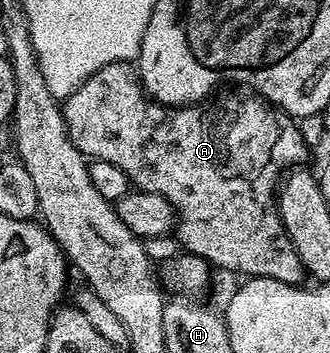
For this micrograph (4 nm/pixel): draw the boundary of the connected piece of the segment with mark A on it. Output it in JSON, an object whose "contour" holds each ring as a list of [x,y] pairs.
{"contour":[[[130,63],[110,64],[97,74],[93,74],[88,80],[85,80],[73,94],[69,94],[67,99],[62,101],[63,118],[69,138],[78,152],[91,160],[100,160],[101,162],[113,162],[113,166],[125,170],[125,174],[131,179],[132,185],[138,191],[152,192],[159,194],[167,199],[169,206],[174,212],[174,219],[177,223],[174,225],[174,235],[179,235],[179,240],[184,244],[186,251],[193,256],[200,256],[206,260],[208,265],[224,268],[227,272],[244,272],[244,277],[264,276],[273,278],[277,282],[285,282],[296,286],[302,285],[305,280],[303,263],[301,258],[297,258],[297,250],[285,230],[283,220],[279,216],[279,206],[277,203],[277,189],[281,183],[281,174],[294,169],[307,156],[307,144],[303,141],[303,136],[299,133],[299,128],[294,119],[276,108],[274,104],[267,103],[262,96],[258,94],[243,94],[247,96],[231,96],[228,100],[215,100],[210,102],[200,102],[190,106],[168,106],[166,104],[157,104],[143,90],[143,84],[139,81],[138,71]]]}

